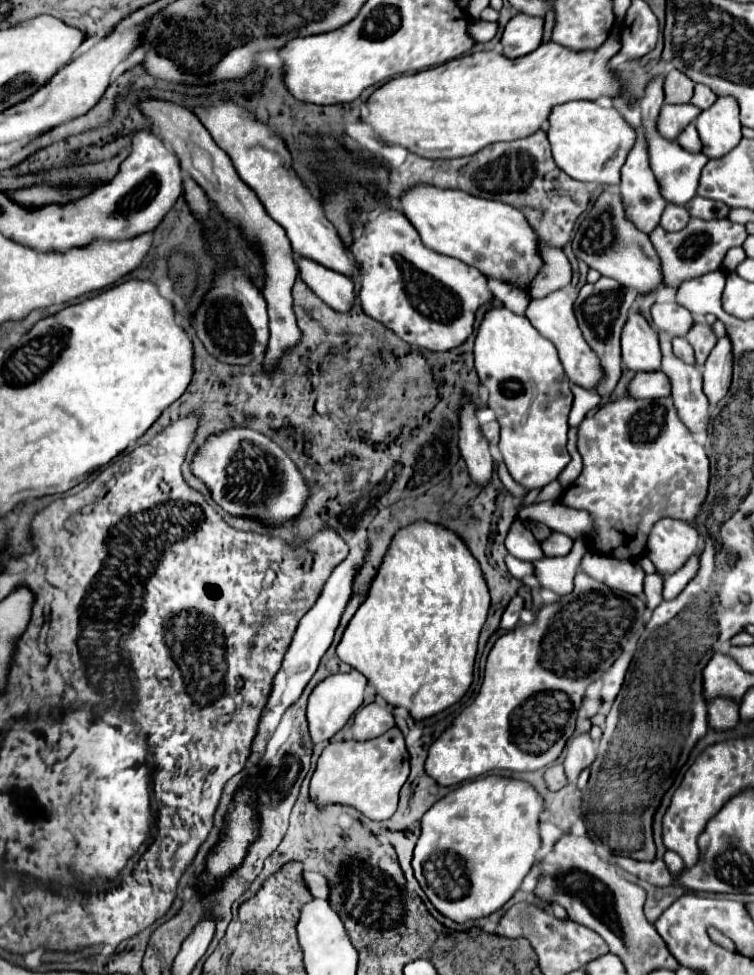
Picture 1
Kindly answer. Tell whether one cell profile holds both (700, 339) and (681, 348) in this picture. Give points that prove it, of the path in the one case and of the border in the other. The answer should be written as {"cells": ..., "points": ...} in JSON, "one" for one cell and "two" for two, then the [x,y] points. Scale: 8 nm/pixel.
{"cells":"two","points":[[686,337],[686,339],[688,339],[688,341],[691,343],[692,349],[694,349],[694,365]]}

